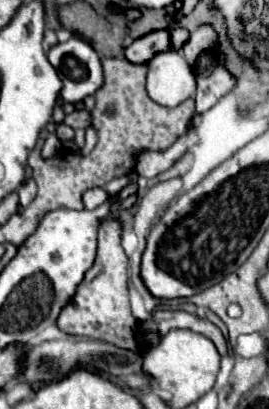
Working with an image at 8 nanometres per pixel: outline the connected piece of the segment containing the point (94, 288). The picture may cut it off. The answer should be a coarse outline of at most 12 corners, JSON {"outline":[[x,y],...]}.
{"outline":[[121,220],[99,224],[95,264],[57,324],[139,348]]}

